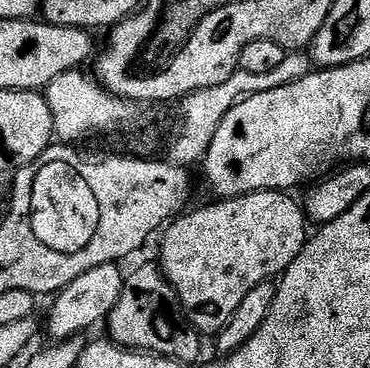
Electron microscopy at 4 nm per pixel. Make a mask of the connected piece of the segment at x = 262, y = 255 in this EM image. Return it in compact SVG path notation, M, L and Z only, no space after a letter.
M286 191L251 192L234 200L220 199L196 212L187 210L170 221L162 233L163 245L159 248L158 263L173 286L175 300L192 328L200 334L217 334L231 321L245 294L272 278L282 277L287 267L301 254L309 239L309 221L304 209Z

